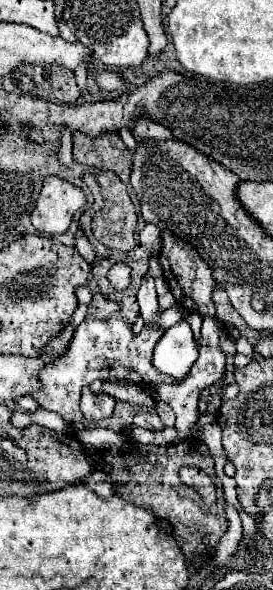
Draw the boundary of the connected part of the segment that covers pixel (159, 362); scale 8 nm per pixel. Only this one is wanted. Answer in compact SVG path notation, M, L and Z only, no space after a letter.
M185 319L169 327L165 335L155 345L153 367L157 371L173 377L173 381L181 383L181 379L189 373L197 359L197 347L193 341L191 327Z

